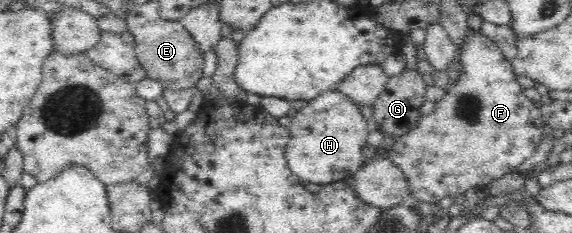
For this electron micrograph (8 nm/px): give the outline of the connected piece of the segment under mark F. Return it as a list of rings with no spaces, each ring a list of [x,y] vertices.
[[[469,29],[455,60],[462,67],[458,78],[443,89],[444,96],[435,102],[433,111],[422,115],[413,129],[399,136],[385,155],[401,168],[409,182],[410,199],[414,201],[438,204],[445,197],[453,198],[469,189],[483,188],[509,173],[518,172],[517,167],[535,153],[545,133],[540,106],[523,94],[524,90],[515,80],[513,66],[493,40],[478,30]]]

